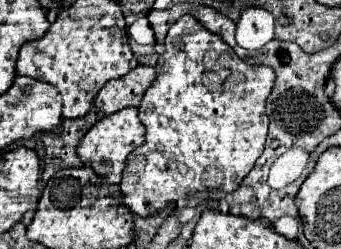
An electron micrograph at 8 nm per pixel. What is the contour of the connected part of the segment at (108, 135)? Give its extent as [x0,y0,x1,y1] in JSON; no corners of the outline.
[76,108,144,184]

